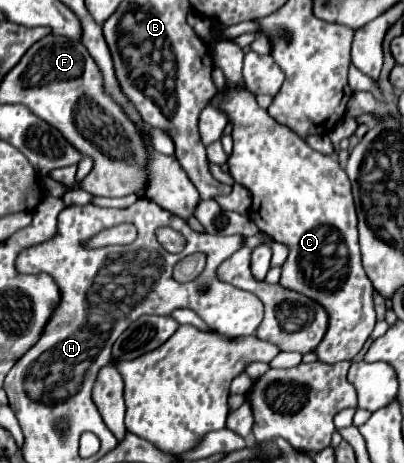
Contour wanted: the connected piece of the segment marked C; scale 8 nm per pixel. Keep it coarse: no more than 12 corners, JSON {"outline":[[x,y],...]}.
{"outline":[[227,89],[229,173],[319,301],[323,363],[375,327],[351,183],[335,157]]}

